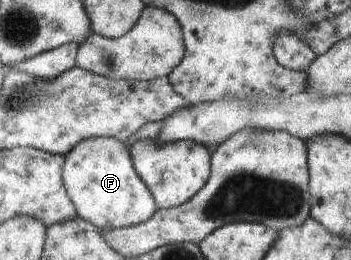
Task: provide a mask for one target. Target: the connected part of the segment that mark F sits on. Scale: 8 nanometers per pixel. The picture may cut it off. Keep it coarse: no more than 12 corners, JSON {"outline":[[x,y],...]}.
{"outline":[[116,138],[66,155],[63,178],[79,217],[100,230],[159,211]]}

